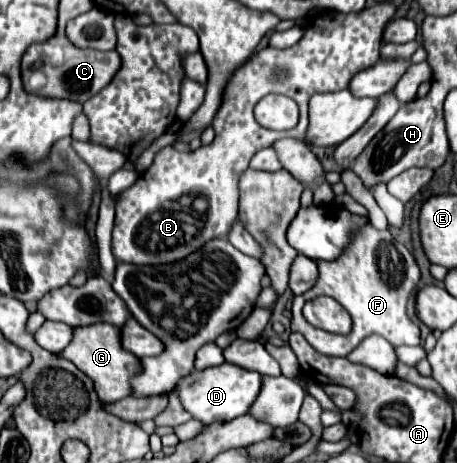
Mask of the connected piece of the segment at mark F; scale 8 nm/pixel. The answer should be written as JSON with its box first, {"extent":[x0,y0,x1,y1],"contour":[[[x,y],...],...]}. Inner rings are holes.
{"extent":[291,223,419,357],"contour":[[[365,223],[361,229],[355,231],[353,241],[341,257],[335,261],[317,261],[319,267],[319,277],[317,283],[303,295],[297,295],[293,299],[293,321],[291,321],[291,331],[301,331],[305,339],[323,355],[337,355],[345,357],[351,353],[367,335],[377,333],[385,337],[393,347],[399,345],[419,345],[419,327],[407,317],[407,299],[409,293],[417,287],[419,283],[419,267],[413,257],[413,253],[405,245],[397,245],[393,235],[389,231],[379,231],[371,223]],[[383,251],[383,269],[385,269],[385,281],[381,277],[381,253]],[[329,295],[337,299],[345,311],[353,319],[353,327],[349,335],[337,335],[329,333],[323,329],[317,329],[309,325],[303,317],[303,305],[309,299]]]}

